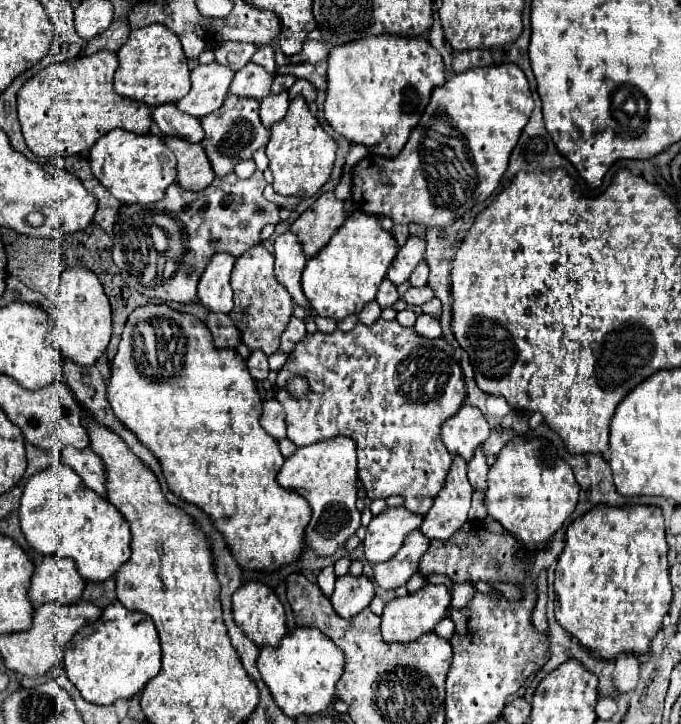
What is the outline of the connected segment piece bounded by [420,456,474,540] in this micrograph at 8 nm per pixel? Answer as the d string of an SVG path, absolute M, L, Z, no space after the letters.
M454 456L446 488L442 488L430 512L424 516L424 524L420 528L422 534L438 540L446 540L456 534L468 520L472 492L474 490L466 478L466 460L462 460L462 456Z

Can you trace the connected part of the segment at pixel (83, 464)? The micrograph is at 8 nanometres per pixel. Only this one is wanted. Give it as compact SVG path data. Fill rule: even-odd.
M62 446L60 454L62 454L62 462L68 464L84 480L88 488L92 488L100 496L106 496L104 470L102 470L102 460L98 454L94 454L90 448L78 450L74 446Z

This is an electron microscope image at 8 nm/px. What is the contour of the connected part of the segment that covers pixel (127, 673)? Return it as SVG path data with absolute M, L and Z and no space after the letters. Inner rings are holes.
M120 602L106 606L94 624L78 630L64 652L68 678L80 690L82 698L94 704L112 704L118 698L138 694L158 674L160 660L160 638L150 616L128 610Z

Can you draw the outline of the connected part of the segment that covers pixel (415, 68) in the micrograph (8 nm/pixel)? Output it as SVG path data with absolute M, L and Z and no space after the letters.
M380 34L372 38L362 38L354 42L346 42L334 46L328 56L328 90L324 102L324 118L326 122L350 142L364 144L374 154L380 156L396 156L408 136L410 130L418 124L418 116L422 116L422 108L426 100L430 100L430 92L434 86L444 84L444 62L438 50L420 36L398 36L398 34Z

